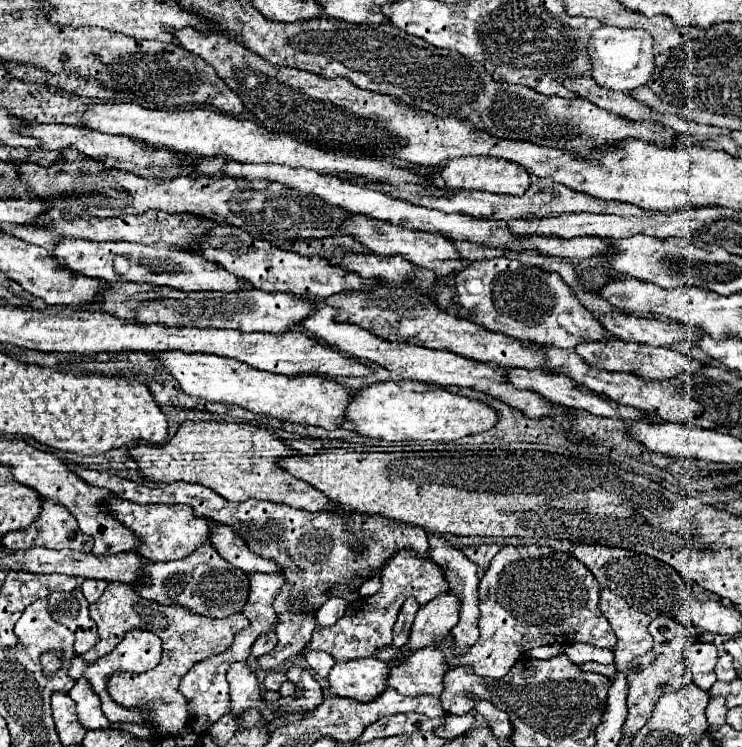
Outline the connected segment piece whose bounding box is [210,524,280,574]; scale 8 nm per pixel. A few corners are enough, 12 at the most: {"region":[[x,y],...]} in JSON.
{"region":[[214,524],[210,544],[232,566],[280,574],[276,562],[248,550],[230,526]]}

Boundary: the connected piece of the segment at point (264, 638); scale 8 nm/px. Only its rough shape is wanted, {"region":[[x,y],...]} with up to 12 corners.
{"region":[[274,630],[254,642],[252,654],[256,658],[268,654],[274,648]]}

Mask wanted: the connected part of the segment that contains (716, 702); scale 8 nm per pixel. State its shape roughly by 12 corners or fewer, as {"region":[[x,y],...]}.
{"region":[[712,698],[706,716],[708,724],[726,722],[724,698]]}

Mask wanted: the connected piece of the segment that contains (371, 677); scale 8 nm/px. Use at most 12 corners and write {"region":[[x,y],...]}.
{"region":[[378,658],[336,664],[330,694],[372,702],[390,664]]}

